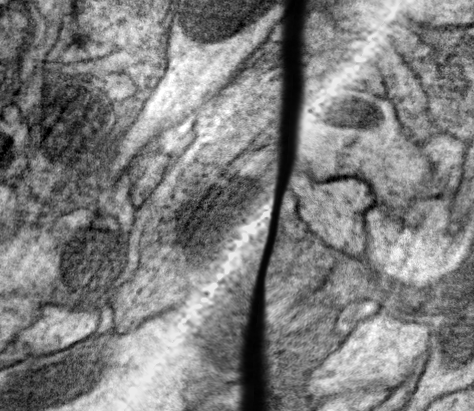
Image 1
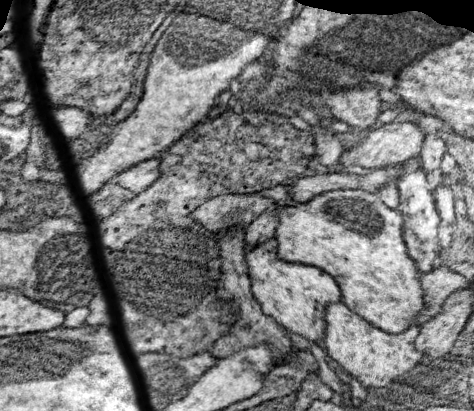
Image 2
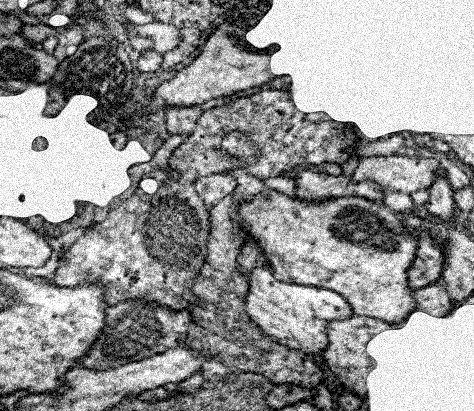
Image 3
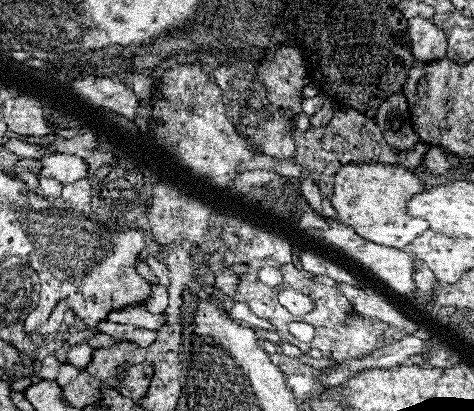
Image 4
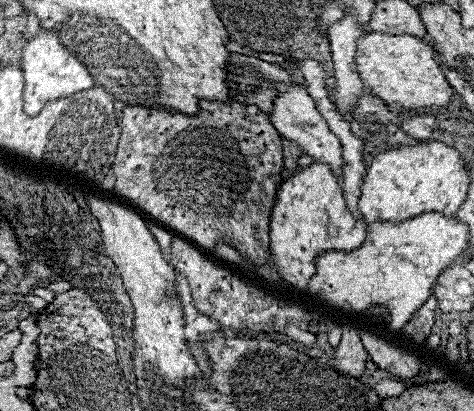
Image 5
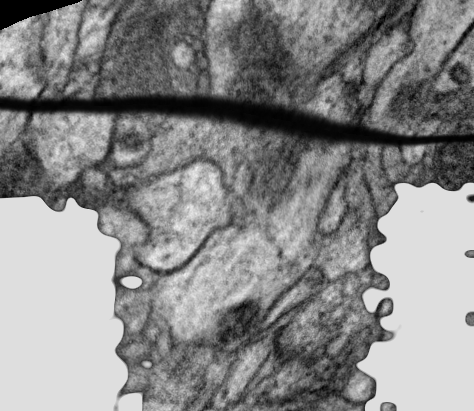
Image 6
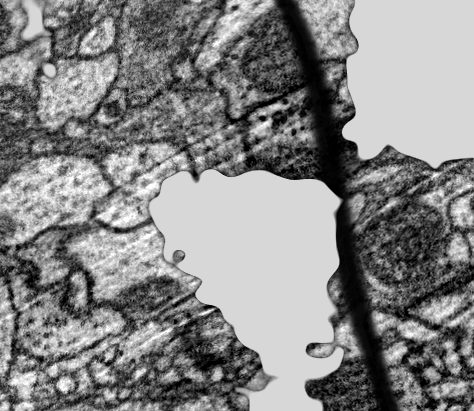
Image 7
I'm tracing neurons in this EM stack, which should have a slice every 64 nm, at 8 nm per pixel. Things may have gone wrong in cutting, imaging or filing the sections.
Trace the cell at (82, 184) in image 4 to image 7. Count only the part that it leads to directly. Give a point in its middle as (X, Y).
(458, 251)

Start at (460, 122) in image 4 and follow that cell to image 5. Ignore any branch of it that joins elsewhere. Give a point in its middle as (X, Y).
(402, 69)

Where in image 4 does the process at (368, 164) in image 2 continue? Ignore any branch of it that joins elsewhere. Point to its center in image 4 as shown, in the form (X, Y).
(377, 307)

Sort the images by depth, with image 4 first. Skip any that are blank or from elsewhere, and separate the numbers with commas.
4, 6, 7, 3, 1, 2, 5

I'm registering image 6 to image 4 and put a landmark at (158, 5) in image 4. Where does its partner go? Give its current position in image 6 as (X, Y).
(327, 14)

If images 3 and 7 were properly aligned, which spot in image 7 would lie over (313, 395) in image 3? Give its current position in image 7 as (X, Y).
(89, 122)

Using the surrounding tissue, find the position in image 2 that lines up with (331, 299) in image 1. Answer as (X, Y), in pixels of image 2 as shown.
(291, 376)

